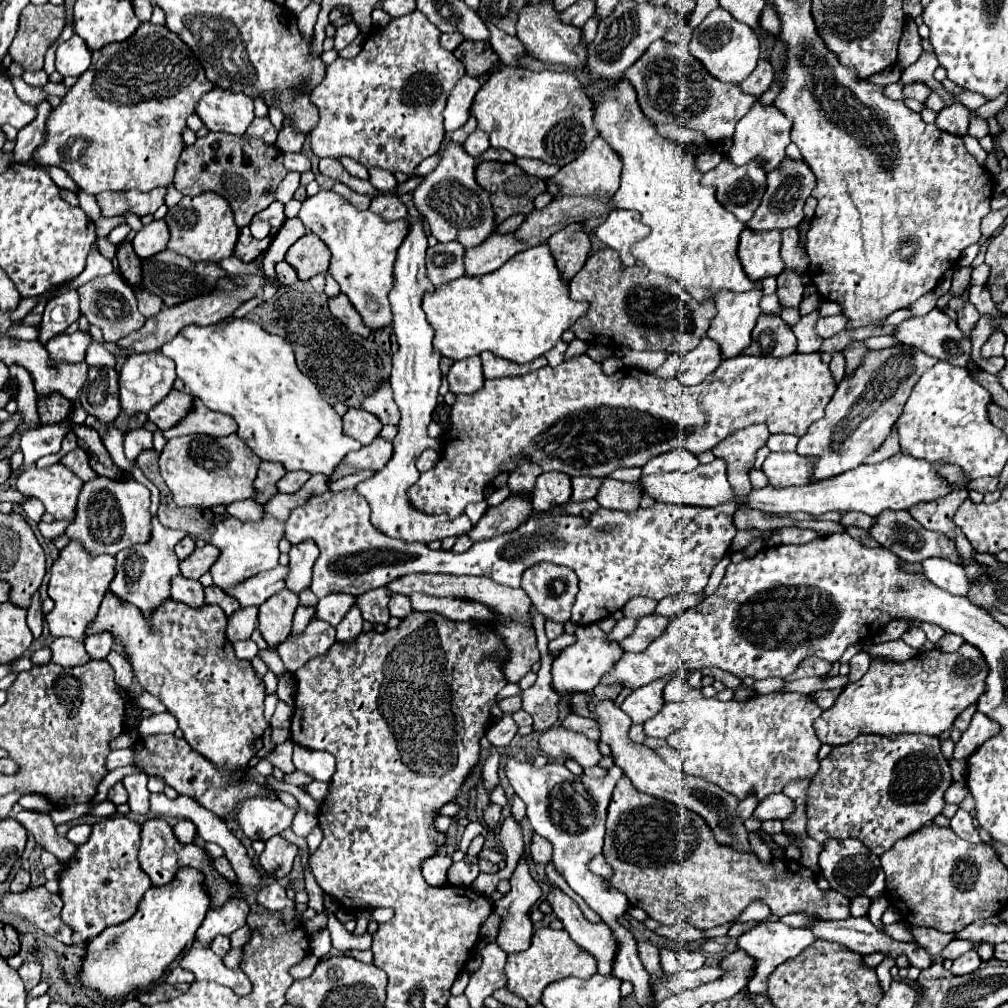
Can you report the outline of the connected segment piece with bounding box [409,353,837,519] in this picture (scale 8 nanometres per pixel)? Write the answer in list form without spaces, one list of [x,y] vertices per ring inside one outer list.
[[[793,353],[789,357],[747,357],[747,355],[739,355],[737,359],[727,359],[723,361],[715,373],[711,373],[703,383],[695,385],[695,387],[683,387],[675,377],[673,379],[657,379],[655,375],[649,375],[649,373],[643,373],[639,369],[629,369],[629,367],[623,367],[619,369],[615,375],[605,375],[601,371],[601,365],[595,363],[593,359],[589,359],[587,355],[579,355],[575,357],[573,361],[563,361],[559,367],[541,367],[533,373],[525,373],[525,375],[517,375],[517,377],[499,377],[499,379],[489,379],[485,381],[483,389],[479,389],[477,393],[471,393],[471,395],[457,395],[457,401],[451,409],[451,431],[447,435],[447,439],[441,441],[443,449],[441,449],[441,457],[439,461],[435,463],[433,469],[421,473],[419,481],[409,489],[409,499],[413,503],[415,509],[423,511],[423,513],[429,513],[429,515],[441,515],[441,513],[447,513],[451,519],[459,517],[465,507],[469,503],[475,503],[475,501],[483,501],[483,489],[489,481],[493,481],[493,477],[497,477],[501,471],[513,471],[515,465],[517,465],[517,459],[521,455],[527,455],[531,457],[543,471],[561,471],[561,473],[567,473],[569,477],[575,477],[575,475],[591,475],[591,477],[607,477],[611,471],[619,469],[619,467],[643,467],[643,463],[647,463],[651,457],[655,455],[661,455],[665,451],[671,451],[675,447],[687,447],[691,453],[703,453],[703,451],[709,451],[713,449],[719,441],[723,441],[727,435],[731,435],[733,431],[737,429],[745,429],[749,425],[757,425],[757,423],[765,423],[769,427],[771,433],[791,433],[791,435],[797,435],[797,437],[803,437],[807,433],[807,427],[815,421],[819,421],[823,415],[825,415],[825,407],[827,403],[831,401],[831,395],[835,393],[835,381],[833,381],[833,375],[829,371],[829,365],[825,365],[819,357],[819,353],[809,353],[809,355],[803,355],[803,353]]]

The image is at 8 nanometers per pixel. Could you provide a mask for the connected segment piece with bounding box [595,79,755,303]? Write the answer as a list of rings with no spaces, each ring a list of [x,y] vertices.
[[[627,79],[619,81],[615,89],[605,93],[605,99],[599,107],[595,107],[595,125],[601,133],[601,137],[619,153],[623,161],[623,173],[621,173],[621,187],[611,199],[611,205],[615,209],[635,209],[641,213],[643,225],[651,229],[651,233],[631,245],[631,255],[639,259],[647,269],[663,273],[673,277],[683,285],[683,289],[697,301],[705,299],[715,299],[717,291],[727,289],[727,291],[749,291],[755,287],[753,281],[747,279],[739,259],[737,259],[737,243],[739,235],[743,231],[743,223],[735,219],[721,203],[715,199],[713,187],[703,187],[699,185],[701,173],[695,169],[695,159],[693,155],[685,155],[679,151],[679,147],[671,139],[663,139],[657,131],[655,125],[641,113],[637,97],[633,87],[629,85]]]

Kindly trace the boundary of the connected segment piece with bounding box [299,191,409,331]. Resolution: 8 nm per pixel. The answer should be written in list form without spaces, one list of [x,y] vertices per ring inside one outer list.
[[[319,191],[315,197],[305,199],[299,211],[299,219],[307,231],[321,237],[329,247],[329,273],[339,283],[341,293],[345,293],[353,307],[359,311],[365,325],[373,331],[391,325],[393,315],[389,309],[387,293],[393,287],[393,263],[397,249],[407,237],[409,223],[405,219],[383,221],[383,217],[375,215],[371,209],[359,211],[335,191]]]

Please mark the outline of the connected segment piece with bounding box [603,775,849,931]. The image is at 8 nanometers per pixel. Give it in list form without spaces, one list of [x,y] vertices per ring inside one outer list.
[[[625,775],[617,781],[607,809],[603,855],[607,863],[613,867],[613,875],[607,879],[611,887],[623,891],[631,907],[643,909],[651,919],[655,919],[661,925],[675,925],[679,921],[687,921],[693,927],[705,931],[735,921],[741,915],[741,911],[755,899],[765,901],[771,913],[777,917],[783,917],[787,913],[807,913],[819,919],[849,917],[849,899],[833,889],[829,893],[823,893],[815,883],[815,873],[805,869],[801,863],[781,859],[763,865],[753,853],[731,851],[731,847],[723,847],[715,841],[711,829],[697,813],[683,809],[671,801],[663,801],[637,791]]]

